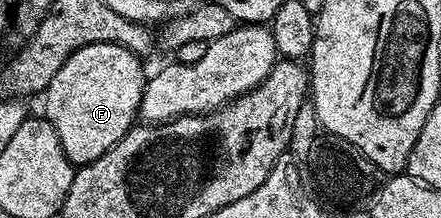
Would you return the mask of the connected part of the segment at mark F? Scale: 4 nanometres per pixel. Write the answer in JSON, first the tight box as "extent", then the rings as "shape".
{"extent":[43,44,147,166],"shape":[[[92,44],[75,50],[75,54],[71,54],[63,66],[59,66],[59,74],[51,78],[43,93],[43,116],[51,122],[51,126],[55,126],[63,154],[67,154],[74,166],[95,162],[95,158],[107,154],[107,150],[111,150],[111,146],[115,146],[115,142],[119,142],[119,138],[126,136],[129,129],[134,127],[141,110],[141,95],[147,79],[147,71],[141,64],[144,64],[142,57],[123,46]]]}

